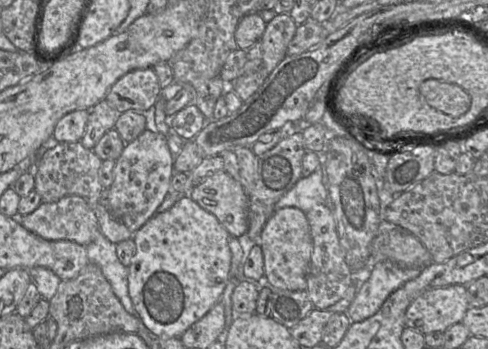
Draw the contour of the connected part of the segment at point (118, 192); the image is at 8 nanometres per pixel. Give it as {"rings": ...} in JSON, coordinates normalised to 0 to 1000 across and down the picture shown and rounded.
{"rings":[[[299,370],[277,401],[258,410],[234,479],[234,519],[221,542],[221,599],[268,665],[283,662],[322,610],[322,599],[350,547],[357,458],[340,387]]]}

